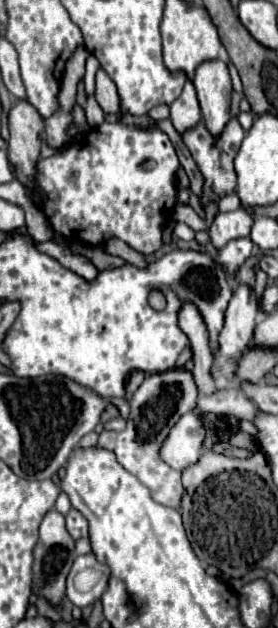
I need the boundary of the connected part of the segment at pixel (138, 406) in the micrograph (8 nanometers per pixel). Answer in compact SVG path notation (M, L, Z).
M167 370L161 374L151 374L143 380L139 390L131 398L131 416L127 420L127 428L123 432L109 432L103 430L99 434L99 446L113 450L119 464L125 466L127 472L137 476L151 492L151 498L163 506L181 508L183 484L181 472L173 470L159 458L159 448L167 438L173 424L185 414L195 408L197 402L197 386L193 382L193 374L187 370Z

